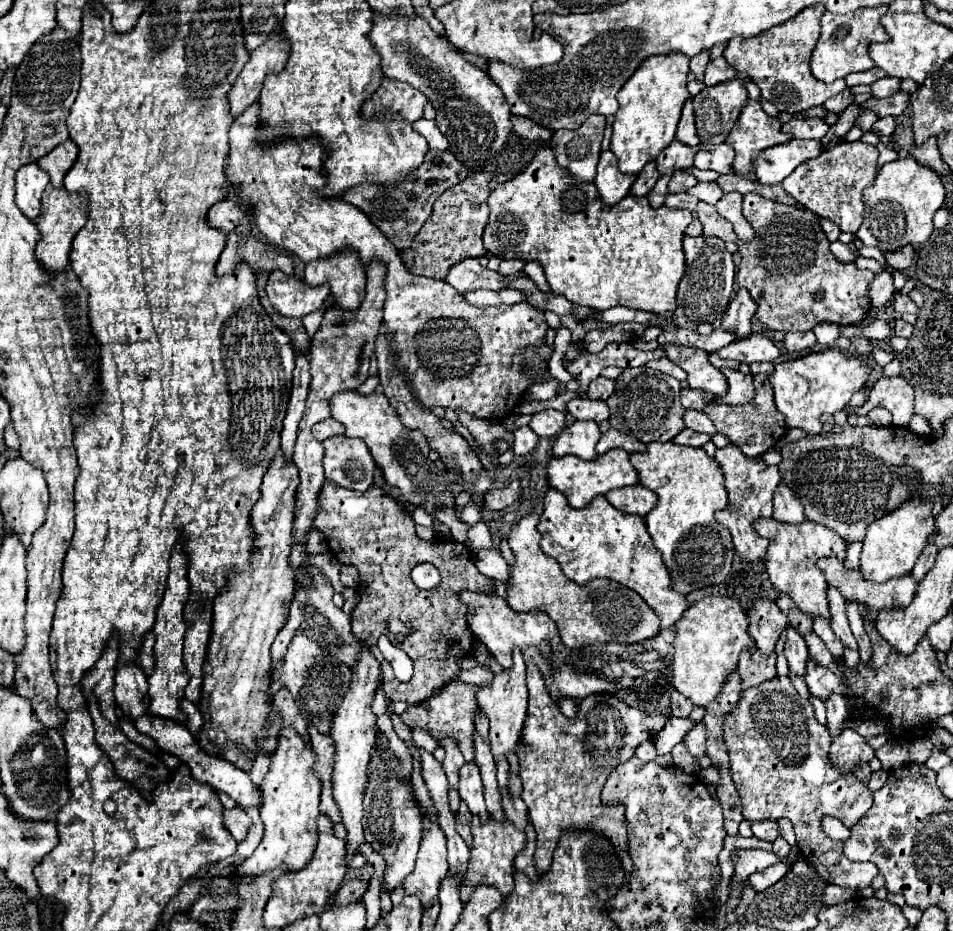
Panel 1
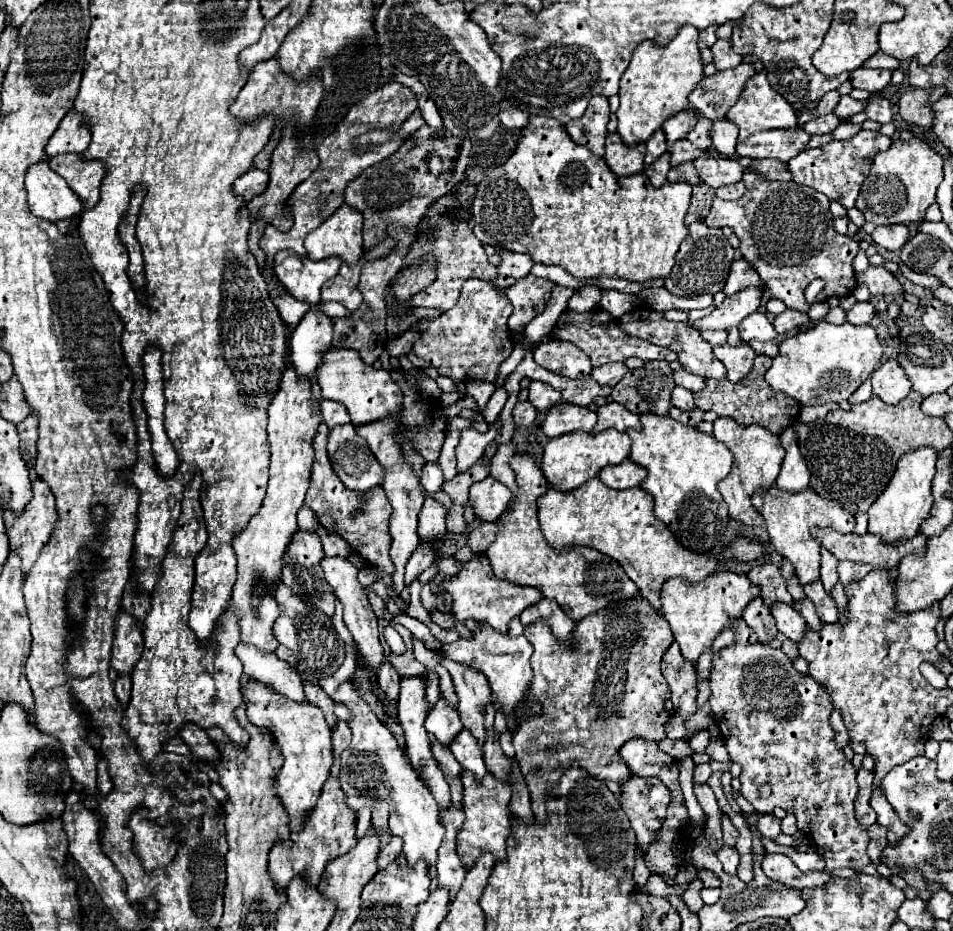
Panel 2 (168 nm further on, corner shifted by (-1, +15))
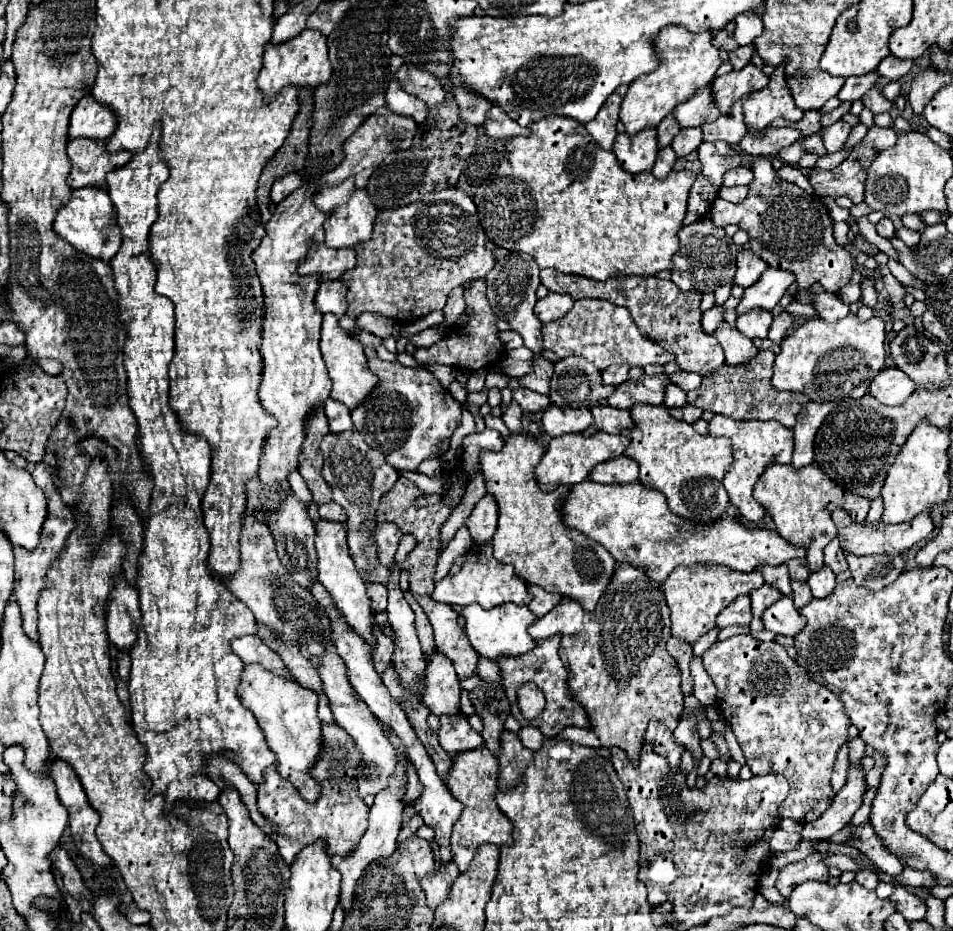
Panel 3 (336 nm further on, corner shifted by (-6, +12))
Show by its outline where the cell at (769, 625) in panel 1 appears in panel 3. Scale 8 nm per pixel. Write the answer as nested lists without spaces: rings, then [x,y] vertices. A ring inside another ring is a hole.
[[[760,564],[758,570],[764,574],[766,584],[770,584],[772,588],[776,588],[778,592],[782,592],[782,596],[792,596],[792,586],[790,586],[790,576],[788,576],[788,568],[786,564],[780,566],[766,566]]]

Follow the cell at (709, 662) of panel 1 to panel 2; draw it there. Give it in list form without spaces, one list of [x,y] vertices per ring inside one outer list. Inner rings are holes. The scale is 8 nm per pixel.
[[[721,569],[703,581],[689,583],[685,579],[669,579],[661,589],[661,613],[671,625],[675,641],[681,645],[681,653],[687,661],[695,663],[699,655],[711,647],[717,633],[729,623],[741,617],[745,605],[759,595],[759,587],[749,581],[745,573]]]

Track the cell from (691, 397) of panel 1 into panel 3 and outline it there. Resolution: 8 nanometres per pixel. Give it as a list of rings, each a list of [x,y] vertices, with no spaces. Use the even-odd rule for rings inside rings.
[[[678,372],[678,374],[670,376],[670,382],[676,384],[678,388],[682,388],[684,392],[690,392],[690,390],[696,390],[700,386],[702,376],[692,374],[692,372]]]

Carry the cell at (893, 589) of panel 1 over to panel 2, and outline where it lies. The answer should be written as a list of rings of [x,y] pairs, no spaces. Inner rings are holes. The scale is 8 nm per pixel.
[[[813,527],[813,535],[837,559],[869,563],[873,567],[895,567],[909,553],[923,555],[927,543],[925,535],[921,533],[917,533],[913,539],[899,539],[893,543],[885,543],[881,537],[873,533],[845,535],[835,529],[819,529],[819,527]]]

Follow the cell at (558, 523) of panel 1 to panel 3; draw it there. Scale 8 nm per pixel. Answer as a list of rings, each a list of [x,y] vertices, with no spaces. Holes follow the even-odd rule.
[[[592,480],[570,488],[560,506],[562,522],[568,528],[602,544],[618,562],[642,568],[650,580],[664,584],[678,566],[726,566],[738,572],[752,572],[758,564],[784,564],[790,558],[806,556],[804,548],[796,548],[772,530],[746,528],[738,520],[724,516],[710,526],[696,526],[674,516],[662,492],[636,484],[596,484]]]

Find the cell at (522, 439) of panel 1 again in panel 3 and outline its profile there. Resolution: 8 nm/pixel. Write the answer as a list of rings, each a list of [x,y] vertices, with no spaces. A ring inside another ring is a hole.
[[[518,388],[512,392],[514,394],[514,400],[518,402],[518,406],[528,412],[528,414],[534,414],[534,412],[540,412],[540,410],[546,410],[550,406],[550,398],[544,396],[544,394],[538,394],[538,392],[532,392],[532,390],[526,390],[526,388]]]

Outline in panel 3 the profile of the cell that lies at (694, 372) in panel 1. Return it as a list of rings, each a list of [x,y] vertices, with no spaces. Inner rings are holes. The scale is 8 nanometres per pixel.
[[[554,268],[540,270],[540,280],[548,290],[556,292],[568,292],[574,300],[588,296],[604,298],[612,304],[628,308],[632,320],[636,322],[638,330],[672,352],[676,356],[676,364],[686,372],[696,372],[700,376],[710,376],[724,364],[724,352],[714,336],[706,336],[700,326],[700,300],[702,296],[698,292],[682,292],[674,282],[660,280],[656,276],[616,276],[608,278],[606,282],[598,282],[592,278],[576,276],[576,274],[564,274]]]

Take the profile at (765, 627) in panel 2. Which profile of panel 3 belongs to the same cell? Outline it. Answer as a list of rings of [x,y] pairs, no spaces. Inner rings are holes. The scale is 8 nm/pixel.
[[[764,584],[764,586],[758,588],[758,590],[754,590],[754,592],[750,594],[750,600],[752,600],[752,614],[754,614],[756,618],[760,618],[762,612],[764,612],[770,604],[774,604],[774,602],[780,600],[780,596],[782,596],[782,594],[780,594],[778,590],[770,588],[768,584]]]

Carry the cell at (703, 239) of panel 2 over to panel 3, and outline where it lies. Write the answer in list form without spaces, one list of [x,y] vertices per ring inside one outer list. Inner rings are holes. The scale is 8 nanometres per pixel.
[[[700,218],[690,226],[682,226],[678,232],[680,248],[674,254],[672,262],[672,282],[680,286],[680,290],[690,292],[696,290],[700,294],[710,294],[720,286],[726,286],[732,282],[736,272],[736,254],[738,248],[732,242],[732,238],[726,236],[724,228],[714,226],[708,218]]]

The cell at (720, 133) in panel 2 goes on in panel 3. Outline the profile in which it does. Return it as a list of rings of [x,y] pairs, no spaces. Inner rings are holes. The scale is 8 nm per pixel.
[[[736,102],[728,114],[720,116],[718,120],[714,120],[710,124],[704,124],[702,132],[704,132],[704,136],[702,136],[704,142],[722,140],[722,142],[726,142],[730,146],[736,146],[746,134],[746,124],[744,124],[744,116],[742,116],[742,104]]]

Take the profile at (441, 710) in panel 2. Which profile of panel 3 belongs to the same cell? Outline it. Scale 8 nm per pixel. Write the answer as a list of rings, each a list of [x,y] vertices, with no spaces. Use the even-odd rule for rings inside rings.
[[[436,652],[426,668],[424,704],[436,716],[456,716],[460,710],[460,682],[450,660]]]

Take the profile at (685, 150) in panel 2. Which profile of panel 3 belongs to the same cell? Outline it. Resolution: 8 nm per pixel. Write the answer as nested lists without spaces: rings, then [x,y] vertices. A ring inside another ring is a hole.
[[[682,128],[678,136],[672,140],[672,150],[676,152],[678,158],[690,154],[692,150],[698,148],[702,142],[702,130],[700,128]]]

